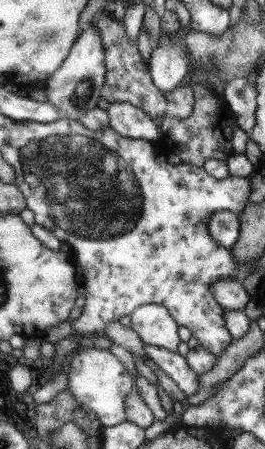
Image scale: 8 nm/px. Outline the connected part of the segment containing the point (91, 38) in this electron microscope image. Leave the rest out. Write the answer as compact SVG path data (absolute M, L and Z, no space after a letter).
M93 23L77 39L71 54L61 63L60 70L49 77L45 89L48 102L54 105L62 115L62 119L78 120L81 116L86 116L89 110L98 106L98 102L101 100L101 89L104 87L107 74L105 48L101 42L101 32Z

